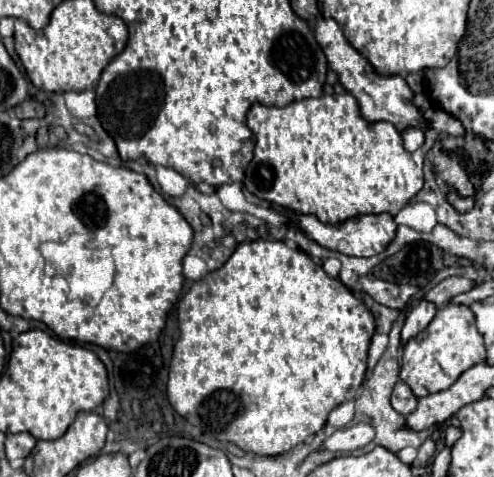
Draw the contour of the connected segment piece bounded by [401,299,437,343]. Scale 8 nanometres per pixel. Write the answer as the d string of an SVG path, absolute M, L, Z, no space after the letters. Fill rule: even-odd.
M423 299L423 301L407 315L405 325L403 325L403 331L401 331L401 341L405 343L407 339L411 339L411 337L415 337L419 331L423 331L423 329L431 323L431 319L435 317L435 313L437 313L435 303Z

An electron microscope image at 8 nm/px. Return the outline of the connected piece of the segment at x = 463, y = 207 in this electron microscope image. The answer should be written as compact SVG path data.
M449 193L449 195L447 195L447 201L449 201L455 209L459 209L459 211L469 211L469 209L473 207L473 201L475 201L475 199L471 199L471 197L469 197L469 199L463 199L463 197L459 197L457 193Z

